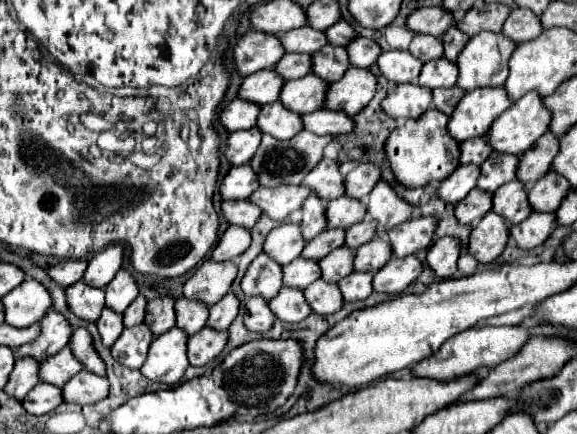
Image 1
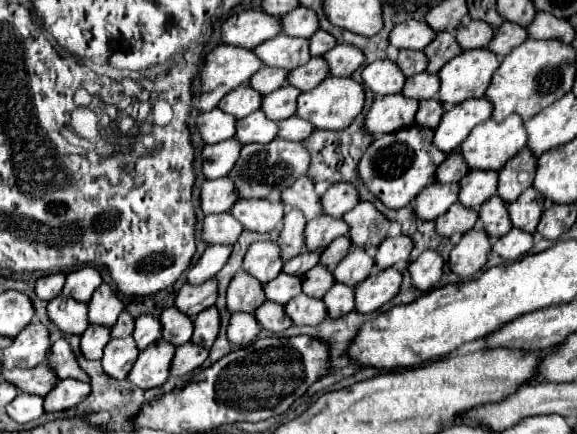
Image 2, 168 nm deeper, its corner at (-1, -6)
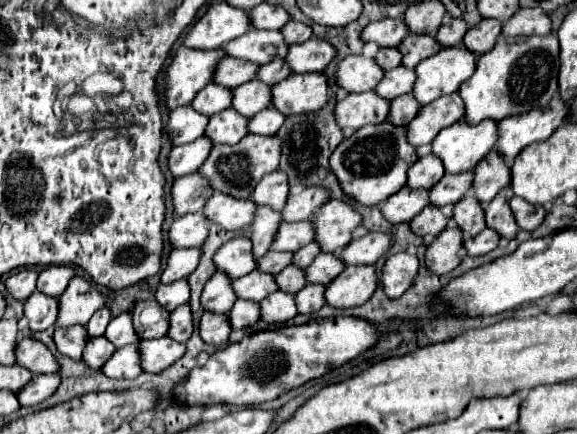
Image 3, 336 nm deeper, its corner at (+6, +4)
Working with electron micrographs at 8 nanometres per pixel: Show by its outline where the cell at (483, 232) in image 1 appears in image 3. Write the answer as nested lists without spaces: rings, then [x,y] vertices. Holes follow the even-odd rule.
[[[457,226],[445,228],[435,238],[435,242],[429,244],[429,248],[425,252],[427,268],[431,268],[435,274],[449,274],[461,262],[461,258],[459,258],[461,248],[463,248],[461,228],[457,228]]]

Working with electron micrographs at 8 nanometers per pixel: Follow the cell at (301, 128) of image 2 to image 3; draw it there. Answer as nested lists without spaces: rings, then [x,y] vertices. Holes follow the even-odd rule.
[[[267,108],[261,110],[257,116],[253,116],[249,120],[249,132],[253,134],[277,134],[281,124],[285,122],[285,116],[281,116],[281,112],[277,112],[277,108]]]

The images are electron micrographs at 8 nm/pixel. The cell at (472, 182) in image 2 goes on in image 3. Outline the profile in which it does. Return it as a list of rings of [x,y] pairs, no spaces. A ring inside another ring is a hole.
[[[461,172],[461,176],[449,176],[445,174],[439,184],[431,188],[431,204],[443,208],[443,206],[453,206],[461,196],[467,194],[467,190],[473,184],[473,172]]]

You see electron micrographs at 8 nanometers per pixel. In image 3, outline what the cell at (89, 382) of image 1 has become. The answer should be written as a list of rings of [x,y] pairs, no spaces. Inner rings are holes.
[[[53,374],[53,376],[33,376],[33,380],[17,392],[17,398],[21,402],[21,406],[33,406],[39,404],[43,400],[47,400],[49,396],[53,396],[53,392],[59,388],[61,384],[61,376]]]

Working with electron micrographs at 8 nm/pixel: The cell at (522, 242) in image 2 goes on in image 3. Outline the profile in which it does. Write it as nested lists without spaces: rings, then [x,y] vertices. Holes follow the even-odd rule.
[[[485,228],[481,234],[467,238],[465,240],[465,248],[469,252],[469,256],[483,256],[489,254],[491,250],[495,250],[499,246],[501,236],[497,236],[497,232],[493,232],[491,228]]]

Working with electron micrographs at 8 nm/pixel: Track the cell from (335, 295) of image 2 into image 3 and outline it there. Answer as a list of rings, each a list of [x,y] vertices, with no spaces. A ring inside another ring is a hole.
[[[307,284],[301,292],[295,294],[295,302],[299,308],[299,314],[315,314],[325,306],[325,286],[323,284]]]

